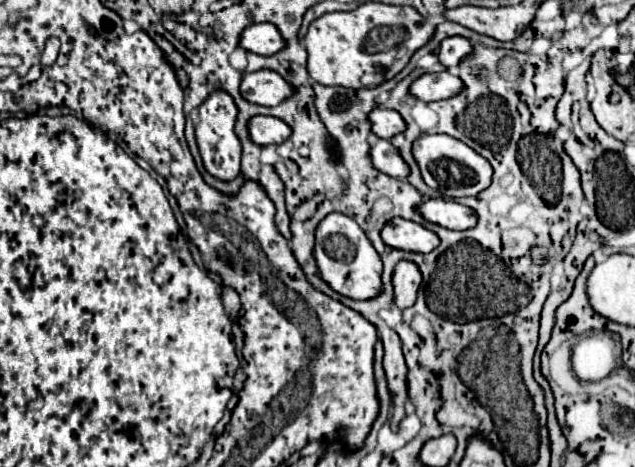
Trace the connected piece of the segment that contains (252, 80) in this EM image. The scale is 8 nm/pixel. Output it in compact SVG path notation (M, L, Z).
M260 69L244 75L240 91L244 99L268 107L276 107L296 93L294 87L272 69Z

